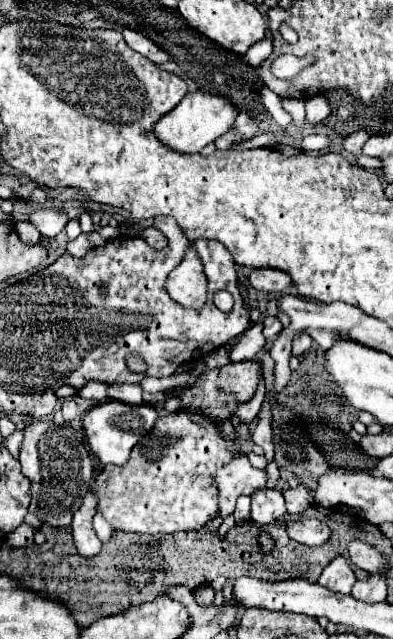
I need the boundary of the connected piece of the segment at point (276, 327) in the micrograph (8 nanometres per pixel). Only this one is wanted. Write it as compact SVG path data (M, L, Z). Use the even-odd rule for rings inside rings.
M268 316L268 318L264 320L264 336L266 336L268 340L274 340L280 332L282 332L282 324L280 324L278 316Z

